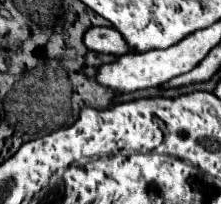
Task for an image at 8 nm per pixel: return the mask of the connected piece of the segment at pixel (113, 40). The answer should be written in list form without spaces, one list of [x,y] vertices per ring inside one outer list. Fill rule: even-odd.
[[[92,27],[84,35],[84,43],[90,51],[98,51],[98,53],[124,55],[130,51],[128,45],[124,43],[122,35],[112,27]]]

